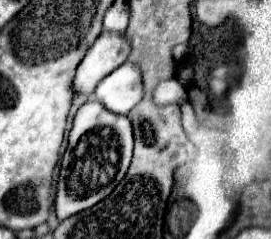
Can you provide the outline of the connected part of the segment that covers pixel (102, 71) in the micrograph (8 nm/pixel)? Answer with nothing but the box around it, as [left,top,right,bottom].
[72,34,130,94]

